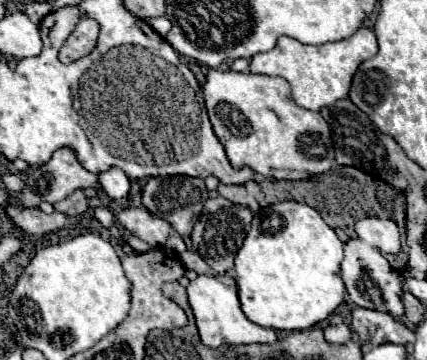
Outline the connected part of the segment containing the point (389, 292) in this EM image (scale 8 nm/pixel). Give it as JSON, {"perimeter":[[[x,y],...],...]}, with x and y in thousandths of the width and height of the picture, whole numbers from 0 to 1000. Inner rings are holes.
{"perimeter":[[[794,633],[785,636],[785,644],[803,675],[813,672],[808,719],[799,725],[799,769],[803,769],[803,786],[813,797],[822,836],[836,853],[911,869],[916,881],[925,881],[930,892],[944,897],[948,892],[948,858],[944,858],[944,814],[948,808],[939,797],[934,753],[925,753],[906,731],[906,719],[897,714],[897,703],[883,686],[874,686],[845,664],[817,664],[815,653]]]}

